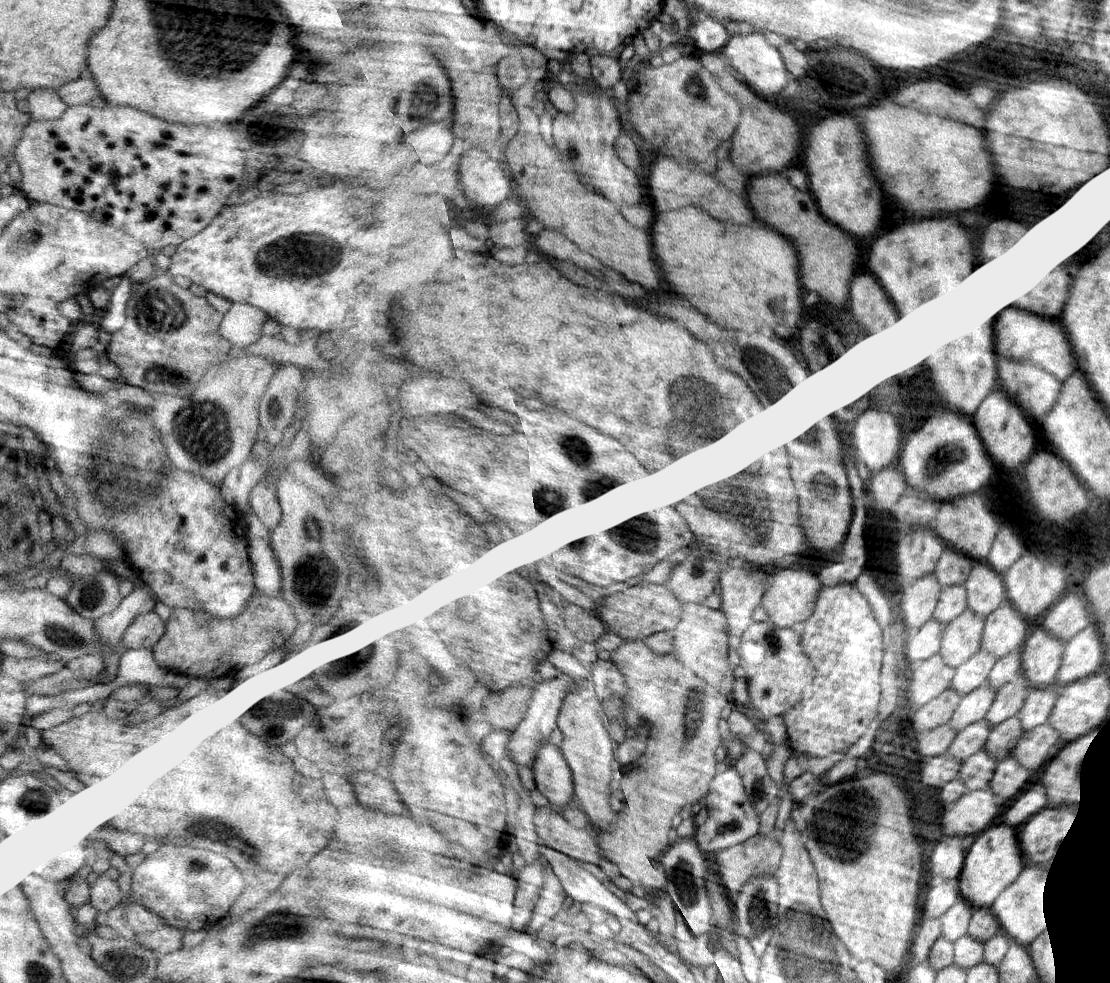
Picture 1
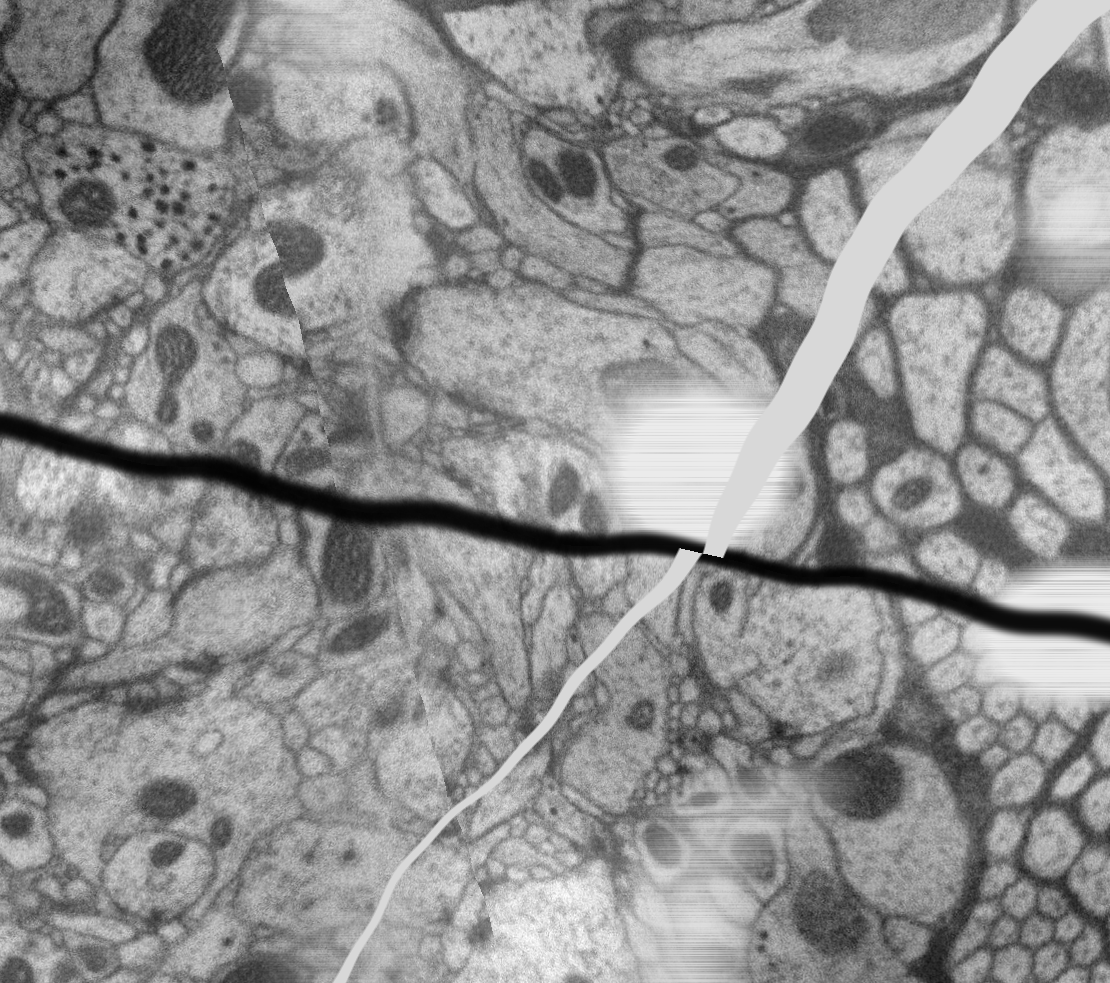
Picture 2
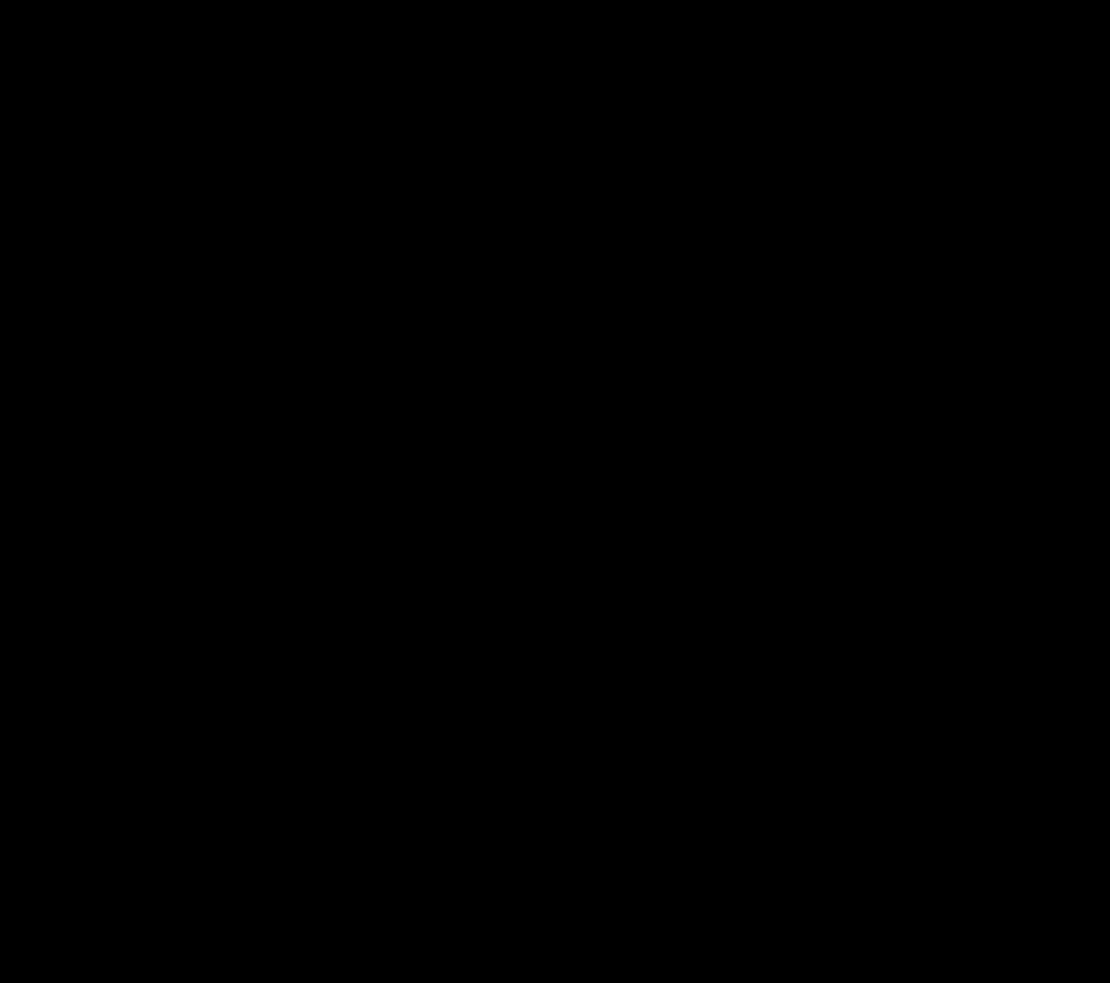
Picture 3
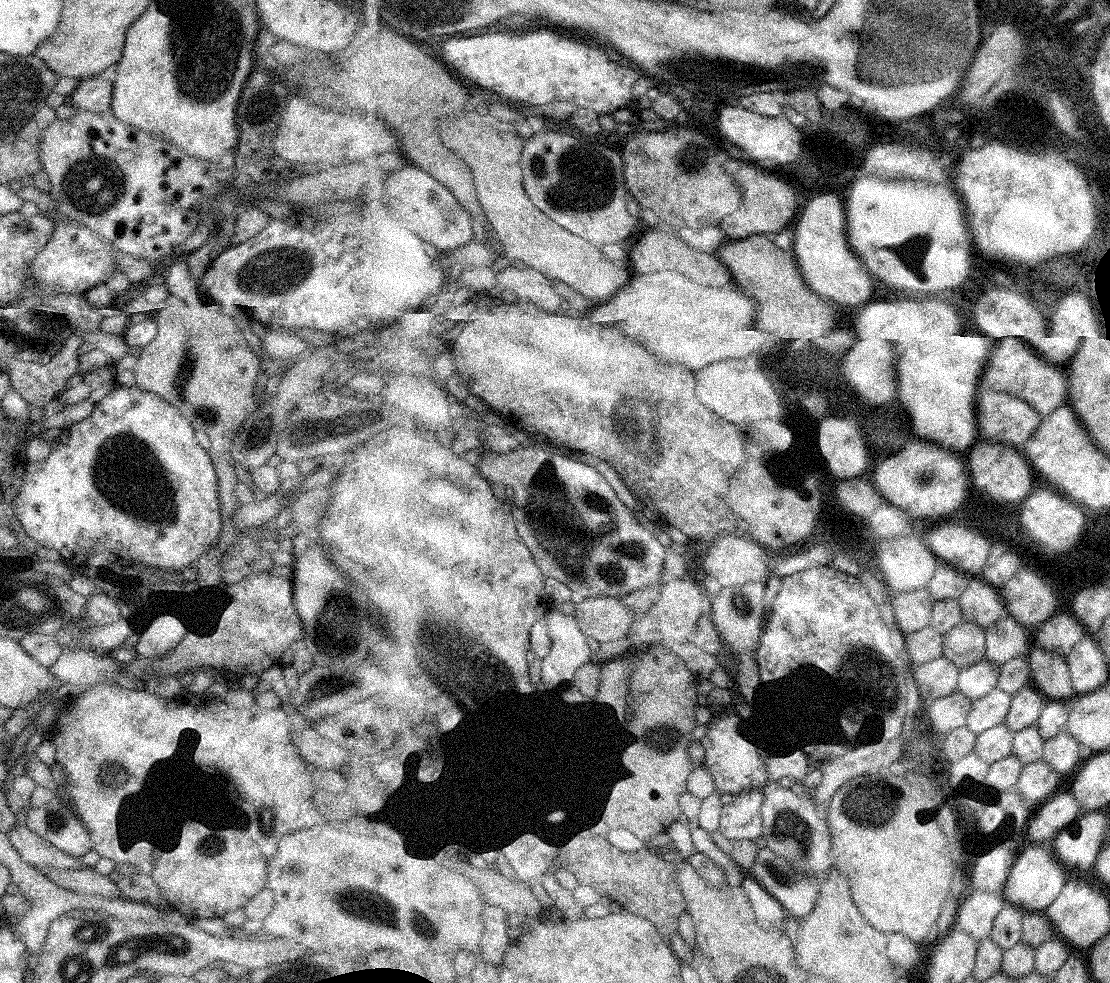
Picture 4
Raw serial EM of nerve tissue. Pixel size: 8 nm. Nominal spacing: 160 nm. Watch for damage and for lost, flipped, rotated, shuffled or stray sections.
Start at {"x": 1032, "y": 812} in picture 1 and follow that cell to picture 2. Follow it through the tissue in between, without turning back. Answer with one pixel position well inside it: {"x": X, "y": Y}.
{"x": 1073, "y": 779}

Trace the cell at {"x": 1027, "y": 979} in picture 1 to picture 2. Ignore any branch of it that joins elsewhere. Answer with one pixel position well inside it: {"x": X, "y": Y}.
{"x": 1092, "y": 947}

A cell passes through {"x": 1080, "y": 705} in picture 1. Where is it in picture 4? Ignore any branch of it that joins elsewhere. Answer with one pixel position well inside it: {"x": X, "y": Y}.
{"x": 1099, "y": 721}

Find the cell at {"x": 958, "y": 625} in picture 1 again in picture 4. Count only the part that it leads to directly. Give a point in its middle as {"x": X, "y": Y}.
{"x": 967, "y": 645}

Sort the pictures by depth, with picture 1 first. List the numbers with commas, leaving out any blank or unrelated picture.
1, 2, 4

